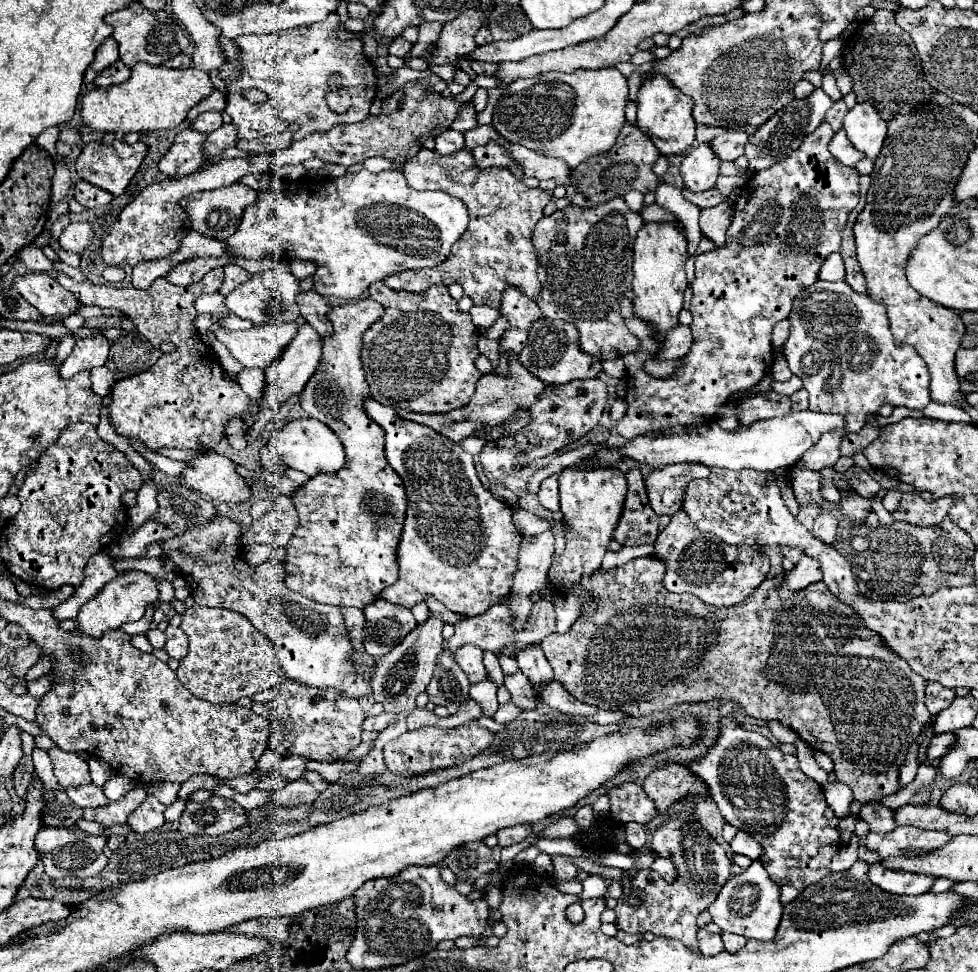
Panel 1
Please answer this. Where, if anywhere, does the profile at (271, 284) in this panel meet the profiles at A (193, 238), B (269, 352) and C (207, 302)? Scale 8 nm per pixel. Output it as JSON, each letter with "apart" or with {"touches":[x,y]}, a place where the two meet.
{"A":"apart","B":{"touches":[274,323]},"C":{"touches":[225,305]}}

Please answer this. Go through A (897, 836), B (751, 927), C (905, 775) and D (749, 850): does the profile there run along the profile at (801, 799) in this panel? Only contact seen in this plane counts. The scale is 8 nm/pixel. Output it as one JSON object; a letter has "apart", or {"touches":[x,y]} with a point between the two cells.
{"A":"apart","B":{"touches":[772,879]},"C":"apart","D":{"touches":[754,839]}}

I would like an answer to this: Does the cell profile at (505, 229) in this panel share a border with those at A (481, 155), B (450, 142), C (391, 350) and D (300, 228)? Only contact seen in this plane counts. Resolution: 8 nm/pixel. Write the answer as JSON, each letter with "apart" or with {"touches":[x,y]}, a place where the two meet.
{"A":{"touches":[494,167]},"B":{"touches":[447,153]},"C":{"touches":[412,291]},"D":{"touches":[453,244]}}

